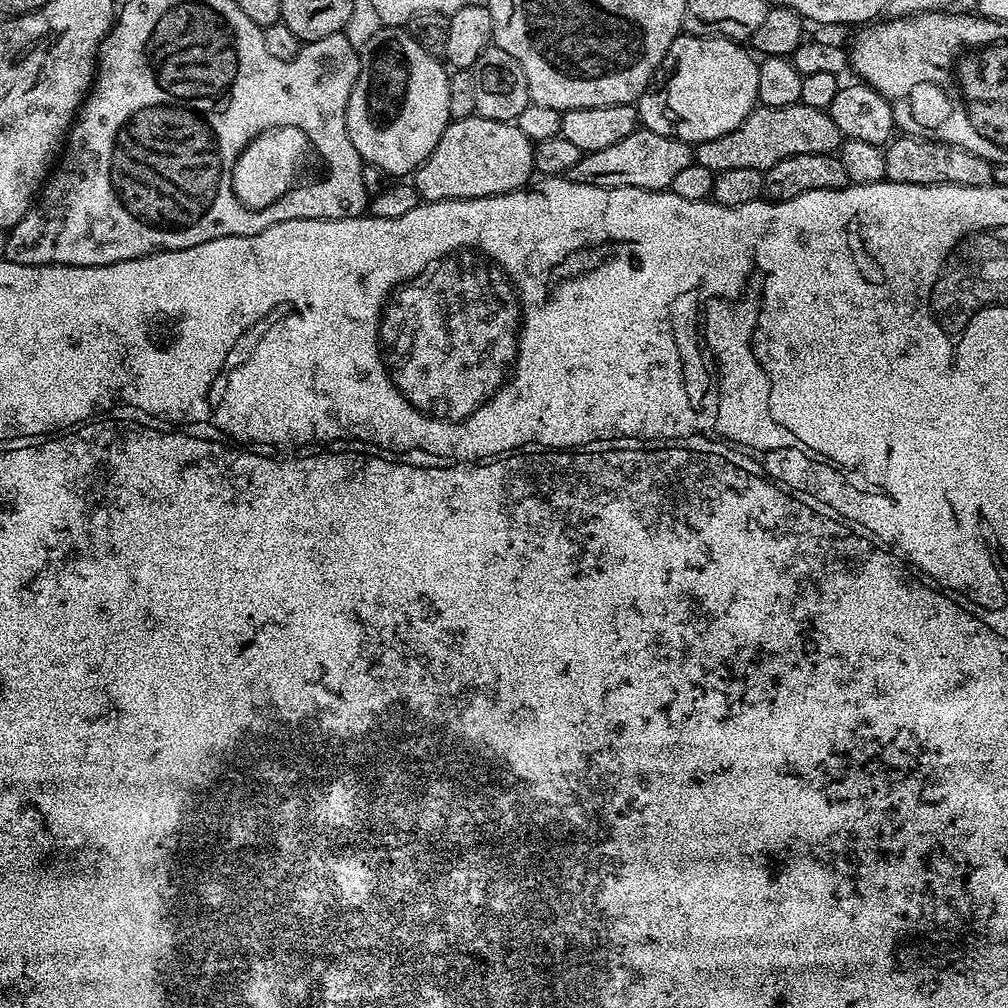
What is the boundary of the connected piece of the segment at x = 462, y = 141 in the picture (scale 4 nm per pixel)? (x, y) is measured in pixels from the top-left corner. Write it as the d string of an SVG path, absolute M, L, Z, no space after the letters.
M479 114L452 120L442 138L438 138L438 146L430 150L426 162L416 169L416 190L420 193L421 201L431 202L473 200L523 188L534 176L533 147L534 141L526 138L526 134L522 134L514 122L491 120Z

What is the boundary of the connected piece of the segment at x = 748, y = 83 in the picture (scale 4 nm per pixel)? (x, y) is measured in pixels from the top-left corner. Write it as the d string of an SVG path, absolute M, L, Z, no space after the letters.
M681 34L670 50L666 50L666 58L662 58L658 70L652 75L652 83L639 98L639 123L654 134L672 136L693 146L710 138L722 138L722 134L730 134L730 130L739 126L757 107L759 69L757 57L743 43L727 40L724 36Z

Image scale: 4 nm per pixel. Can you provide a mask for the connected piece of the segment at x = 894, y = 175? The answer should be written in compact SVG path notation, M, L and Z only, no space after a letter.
M897 135L884 148L886 177L903 184L957 184L958 186L986 186L993 183L992 165L970 150L962 150L941 140L929 140L922 136Z

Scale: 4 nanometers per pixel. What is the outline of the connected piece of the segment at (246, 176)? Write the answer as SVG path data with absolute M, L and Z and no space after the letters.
M294 126L267 128L260 132L240 151L232 171L232 189L248 208L269 208L275 200L281 200L292 191L304 163L310 156L310 142L302 130Z

